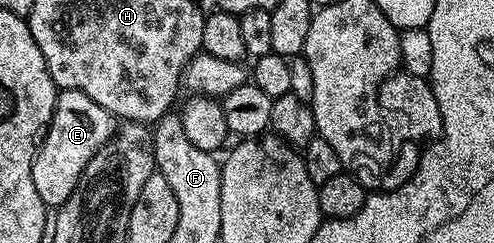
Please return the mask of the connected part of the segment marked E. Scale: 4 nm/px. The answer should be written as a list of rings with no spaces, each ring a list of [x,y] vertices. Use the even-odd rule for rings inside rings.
[[[63,90],[57,95],[57,107],[49,122],[49,129],[37,147],[37,155],[31,168],[31,180],[35,180],[35,192],[46,208],[60,208],[75,192],[81,173],[96,154],[105,149],[110,138],[117,133],[118,119],[107,112],[91,96],[78,90]]]

